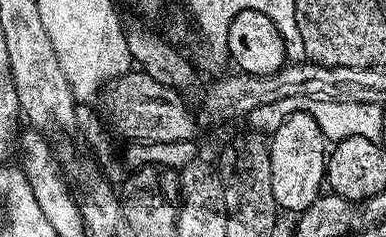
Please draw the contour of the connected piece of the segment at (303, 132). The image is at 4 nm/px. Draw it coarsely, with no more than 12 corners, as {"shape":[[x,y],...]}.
{"shape":[[299,109],[269,139],[272,194],[300,215],[322,194],[329,140]]}

